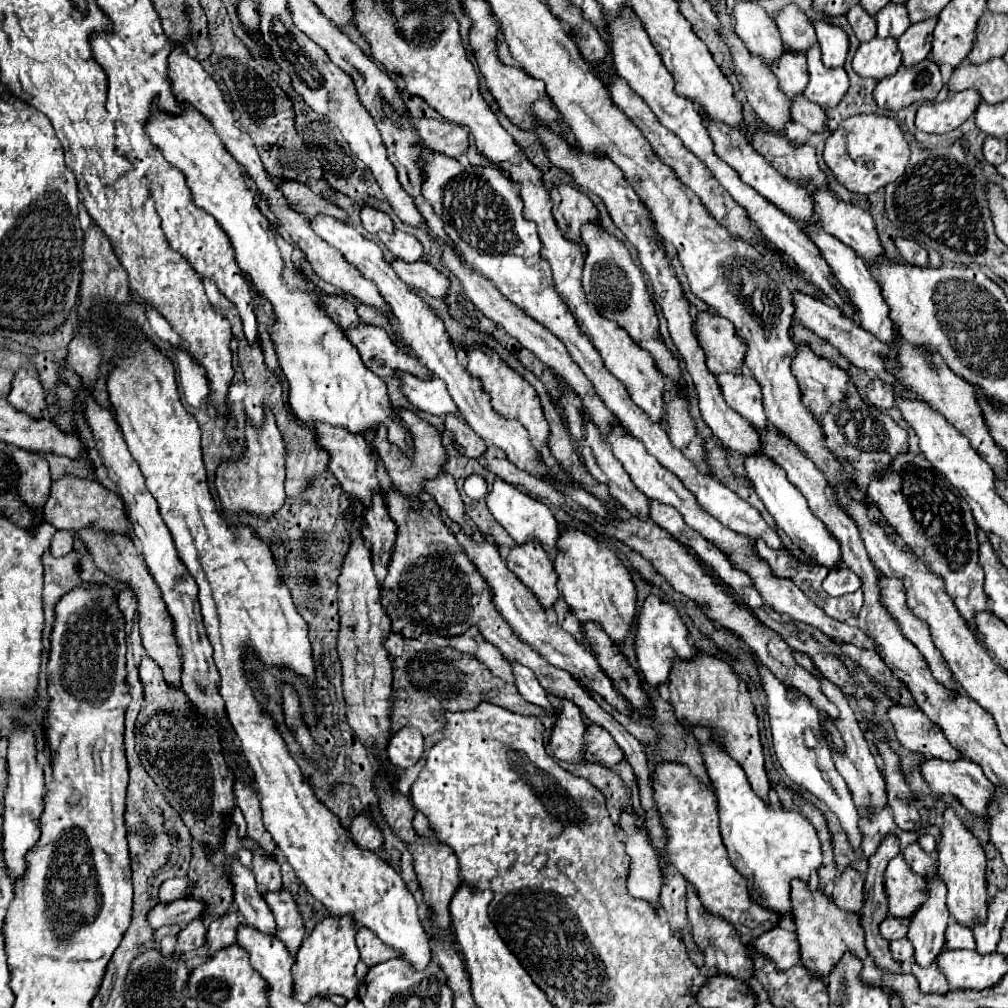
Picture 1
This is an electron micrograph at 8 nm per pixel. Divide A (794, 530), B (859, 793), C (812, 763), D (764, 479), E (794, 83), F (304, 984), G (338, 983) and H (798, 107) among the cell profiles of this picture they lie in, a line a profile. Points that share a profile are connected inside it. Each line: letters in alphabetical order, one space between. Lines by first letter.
A D
B
C
E
F G
H

